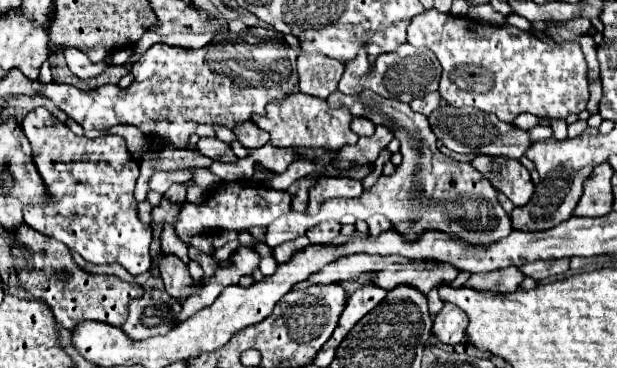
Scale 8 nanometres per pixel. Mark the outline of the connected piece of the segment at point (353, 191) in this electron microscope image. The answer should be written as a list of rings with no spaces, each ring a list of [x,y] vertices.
[[[322,176],[316,180],[316,186],[310,190],[308,198],[308,210],[306,214],[318,214],[322,200],[330,198],[356,198],[362,194],[362,182],[360,180],[350,180],[350,178],[330,178]]]

